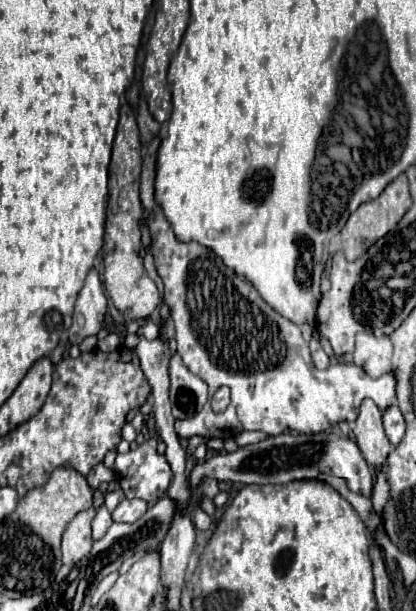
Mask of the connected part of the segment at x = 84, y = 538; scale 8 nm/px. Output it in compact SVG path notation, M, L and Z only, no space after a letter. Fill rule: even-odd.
M83 510L79 512L67 526L67 530L63 532L63 544L61 544L61 552L63 552L63 564L73 566L73 562L79 562L81 558L85 558L85 554L89 554L91 546L93 546L93 538L91 538L91 522L93 522L95 510Z

